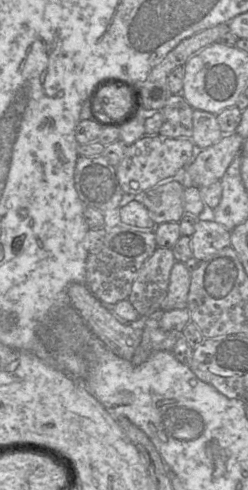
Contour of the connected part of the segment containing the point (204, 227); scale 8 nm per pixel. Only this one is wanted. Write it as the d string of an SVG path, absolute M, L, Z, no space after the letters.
M197 221L195 232L190 236L190 245L194 258L207 260L223 248L231 246L231 231L215 221Z

